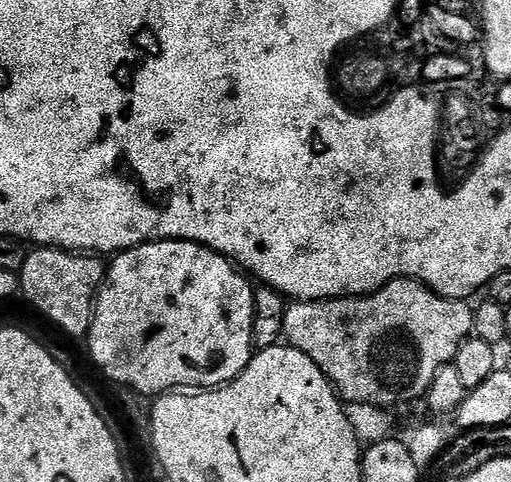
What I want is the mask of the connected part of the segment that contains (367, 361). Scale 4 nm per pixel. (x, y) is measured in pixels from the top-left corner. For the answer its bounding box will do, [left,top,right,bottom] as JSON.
[282,280,474,409]

